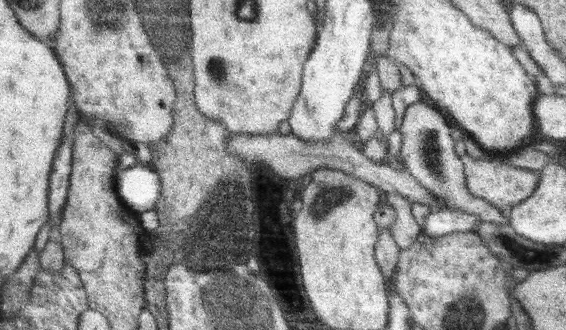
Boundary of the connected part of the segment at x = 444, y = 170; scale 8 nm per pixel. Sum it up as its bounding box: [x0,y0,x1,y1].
[399,101,508,225]

